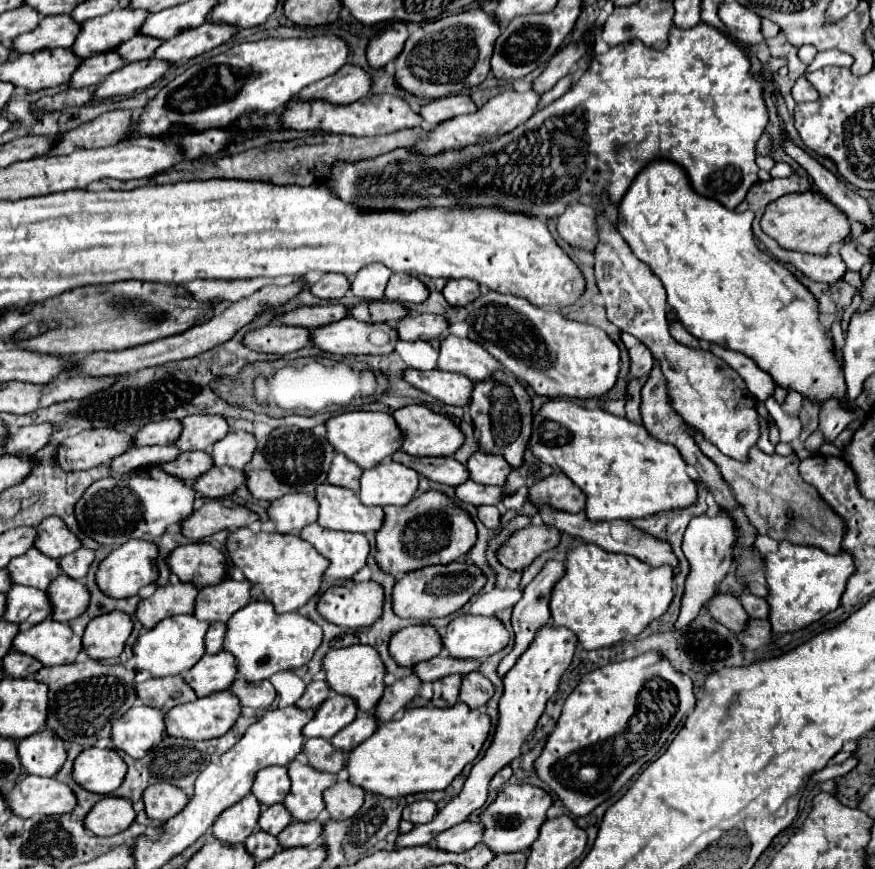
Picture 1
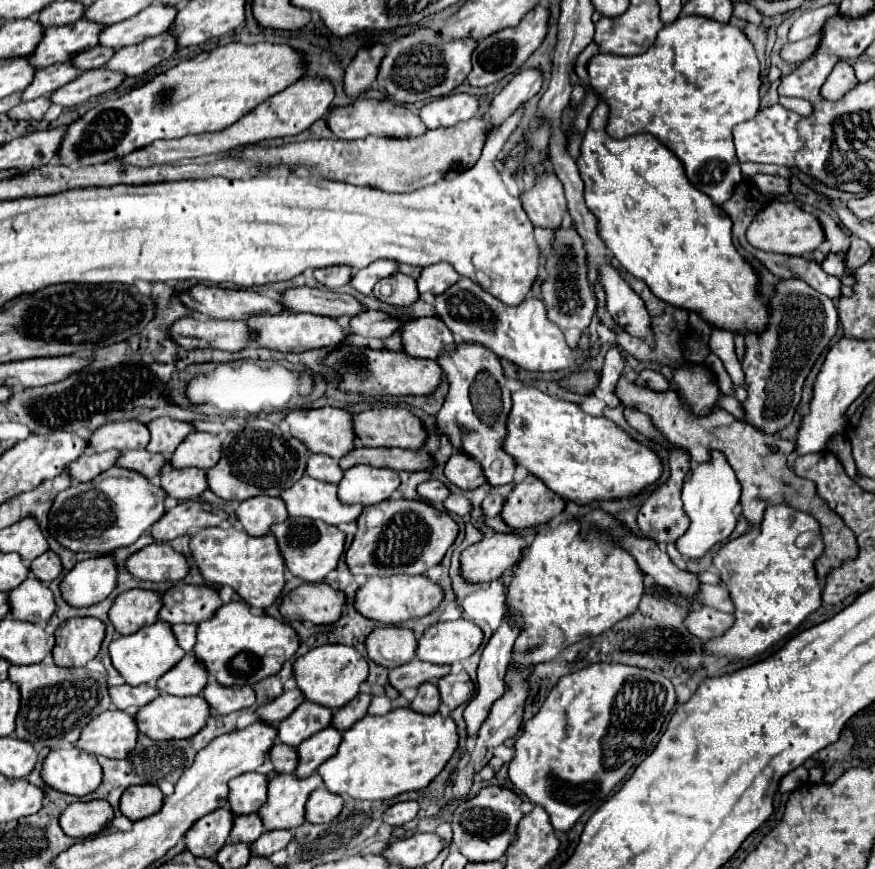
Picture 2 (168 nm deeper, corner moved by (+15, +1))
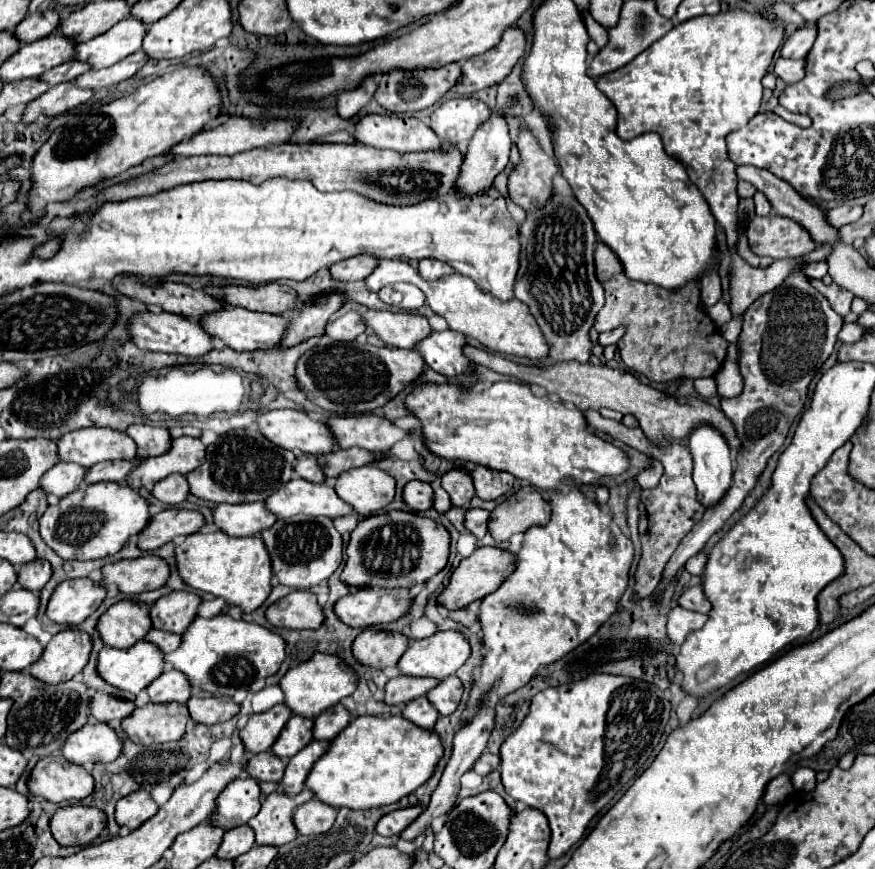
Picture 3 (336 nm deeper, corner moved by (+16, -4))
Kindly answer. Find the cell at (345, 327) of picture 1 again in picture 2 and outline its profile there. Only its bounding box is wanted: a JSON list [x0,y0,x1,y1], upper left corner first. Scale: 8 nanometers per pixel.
[247,314,349,352]

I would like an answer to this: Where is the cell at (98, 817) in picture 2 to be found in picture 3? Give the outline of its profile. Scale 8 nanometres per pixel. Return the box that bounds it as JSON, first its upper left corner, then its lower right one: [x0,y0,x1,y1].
[50,805,106,845]

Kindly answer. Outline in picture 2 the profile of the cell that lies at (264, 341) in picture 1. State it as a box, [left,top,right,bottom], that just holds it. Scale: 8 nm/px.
[171,318,255,352]

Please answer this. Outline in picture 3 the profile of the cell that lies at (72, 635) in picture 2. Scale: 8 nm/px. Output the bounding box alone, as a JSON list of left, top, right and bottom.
[30,629,92,685]

